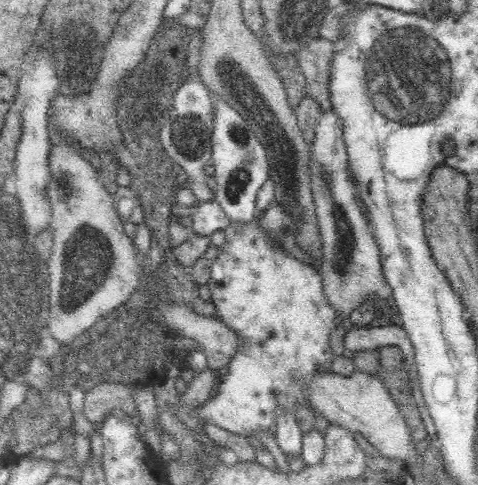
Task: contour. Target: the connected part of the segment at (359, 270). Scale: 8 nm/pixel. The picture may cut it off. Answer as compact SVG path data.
M334 109L324 111L320 116L314 140L310 143L310 189L322 237L322 260L318 268L324 295L335 310L347 317L366 300L387 300L393 296L393 290L383 277L379 244L355 197L356 181L351 179L348 169L342 125Z

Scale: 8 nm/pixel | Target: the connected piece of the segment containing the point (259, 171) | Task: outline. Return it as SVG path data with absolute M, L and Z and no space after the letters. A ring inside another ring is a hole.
M214 97L214 120L211 136L211 165L214 167L214 178L217 182L214 198L222 206L231 222L247 223L256 216L263 215L256 208L256 197L260 187L269 179L269 160L265 147L258 140L244 117L240 116L230 103L222 97Z

